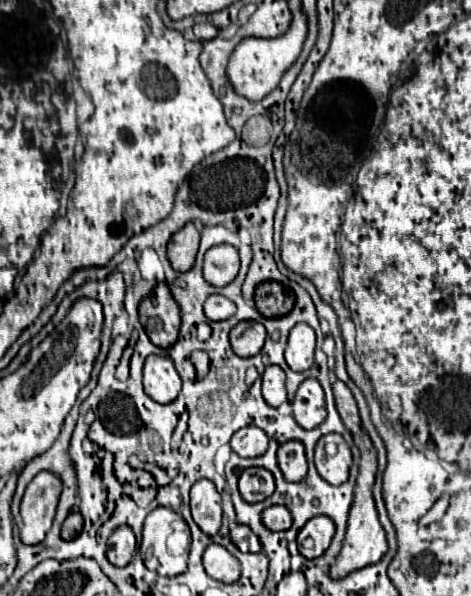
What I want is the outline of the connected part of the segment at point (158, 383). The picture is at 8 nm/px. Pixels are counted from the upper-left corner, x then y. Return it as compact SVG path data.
M150 355L144 363L144 391L158 403L170 403L182 391L174 361L166 355Z

